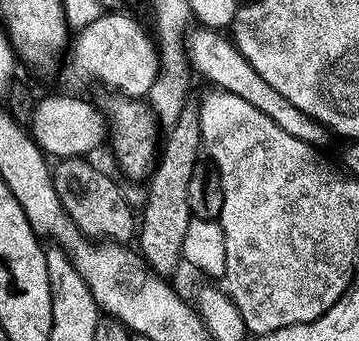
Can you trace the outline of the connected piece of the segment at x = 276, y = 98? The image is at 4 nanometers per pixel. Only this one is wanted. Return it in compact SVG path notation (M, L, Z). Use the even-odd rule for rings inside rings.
M197 27L190 30L185 39L185 49L188 53L188 62L192 70L211 81L211 85L220 90L233 93L245 99L249 104L257 107L266 116L272 117L285 133L290 133L298 140L305 141L314 147L321 147L329 132L327 128L313 118L309 118L288 98L282 97L281 93L273 89L268 82L256 73L251 65L244 59L244 55L235 47L234 42L222 32L215 29Z

